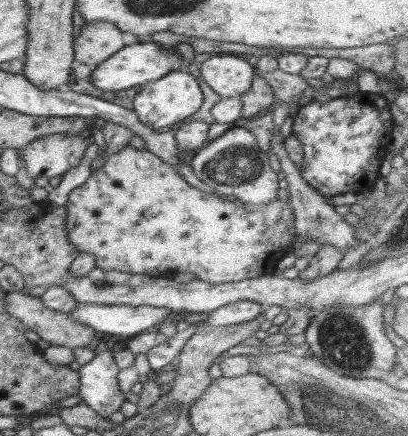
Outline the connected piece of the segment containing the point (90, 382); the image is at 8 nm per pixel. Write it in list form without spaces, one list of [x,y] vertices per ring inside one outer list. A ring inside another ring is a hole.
[[[107,335],[93,360],[82,365],[78,371],[80,403],[84,402],[104,418],[120,410],[126,401],[117,376],[120,369],[111,349],[114,340]]]

